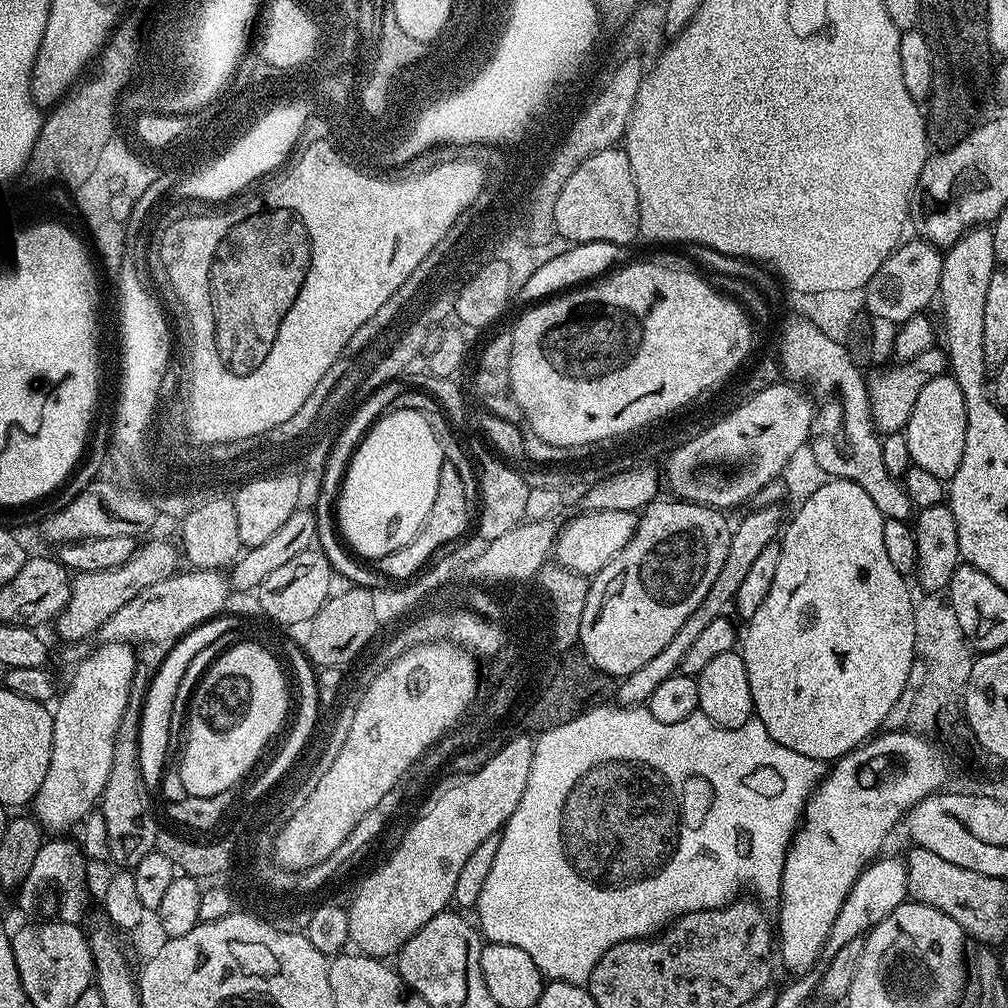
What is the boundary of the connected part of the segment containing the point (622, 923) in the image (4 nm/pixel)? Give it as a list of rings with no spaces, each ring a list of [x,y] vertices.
[[[644,706],[612,707],[592,708],[562,726],[541,731],[535,737],[530,778],[526,778],[522,802],[518,802],[518,810],[514,810],[499,833],[500,845],[494,857],[494,867],[490,869],[486,886],[482,886],[482,898],[478,898],[474,909],[475,915],[480,915],[478,928],[487,943],[518,946],[518,950],[526,950],[534,966],[538,966],[540,973],[549,981],[587,985],[590,974],[594,974],[594,966],[598,966],[602,954],[606,954],[610,946],[651,937],[678,916],[722,908],[737,899],[743,888],[753,888],[761,901],[779,901],[780,879],[788,847],[792,845],[792,838],[801,823],[804,805],[826,775],[825,761],[806,758],[806,754],[798,754],[798,750],[782,746],[770,738],[770,730],[766,730],[764,723],[755,718],[737,728],[719,728],[699,710],[690,714],[690,718],[682,718],[682,722],[658,722],[658,718],[654,718],[654,714],[650,714]]]

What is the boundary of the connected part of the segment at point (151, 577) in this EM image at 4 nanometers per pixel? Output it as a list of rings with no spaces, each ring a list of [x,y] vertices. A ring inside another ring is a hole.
[[[147,540],[137,547],[130,559],[114,570],[77,572],[72,576],[72,593],[54,621],[54,629],[61,636],[61,641],[84,642],[89,639],[87,636],[95,637],[106,618],[113,616],[117,610],[122,610],[130,598],[142,594],[146,586],[154,586],[154,582],[162,582],[176,575],[182,564],[181,549],[177,545],[175,548],[168,540]]]

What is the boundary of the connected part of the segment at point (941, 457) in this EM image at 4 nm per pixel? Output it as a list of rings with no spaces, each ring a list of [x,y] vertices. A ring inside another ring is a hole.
[[[950,374],[934,378],[918,390],[914,410],[903,433],[911,463],[934,474],[934,478],[951,481],[962,462],[962,450],[966,450],[966,402],[962,398],[962,390],[958,390],[958,382],[954,382]]]

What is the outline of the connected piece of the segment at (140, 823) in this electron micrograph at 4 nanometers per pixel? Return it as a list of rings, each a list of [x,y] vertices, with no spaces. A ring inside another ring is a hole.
[[[148,656],[137,663],[136,669],[134,670],[134,678],[132,679],[132,685],[130,686],[130,698],[128,699],[128,709],[122,714],[122,722],[118,726],[118,734],[114,738],[114,762],[110,766],[110,778],[106,778],[106,786],[104,787],[104,792],[100,795],[100,802],[98,805],[98,810],[104,816],[104,821],[106,822],[106,834],[108,835],[108,855],[114,861],[117,860],[117,865],[120,866],[135,866],[139,860],[146,858],[146,854],[150,854],[154,851],[155,846],[155,836],[158,831],[158,824],[156,824],[156,816],[152,813],[152,804],[148,801],[148,796],[150,796],[150,789],[146,786],[146,782],[142,778],[142,766],[138,762],[138,742],[140,741],[140,713],[144,711],[144,695],[148,692],[148,688],[152,685],[152,677],[154,675],[154,669],[157,667],[158,660],[157,657]]]

